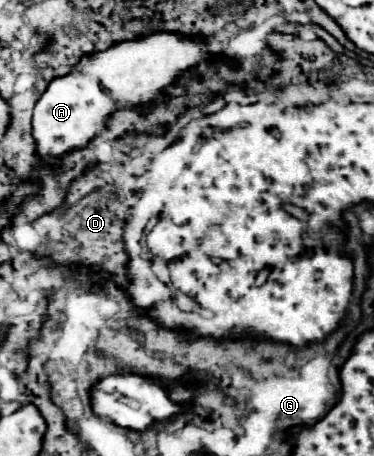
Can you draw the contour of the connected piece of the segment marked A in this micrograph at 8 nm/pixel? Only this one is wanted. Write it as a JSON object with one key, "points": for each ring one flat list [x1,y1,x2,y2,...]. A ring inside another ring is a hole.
{"points":[[170,32,114,44,106,52,84,56,80,60,80,70,52,80,33,110,32,135,38,144,38,154,50,160,86,146,88,140,104,130,104,124,114,110,132,106,148,108,152,102,164,100,164,96,160,96,162,88,178,82,180,72,196,66,202,58,206,58,206,54,200,36,186,38]]}

